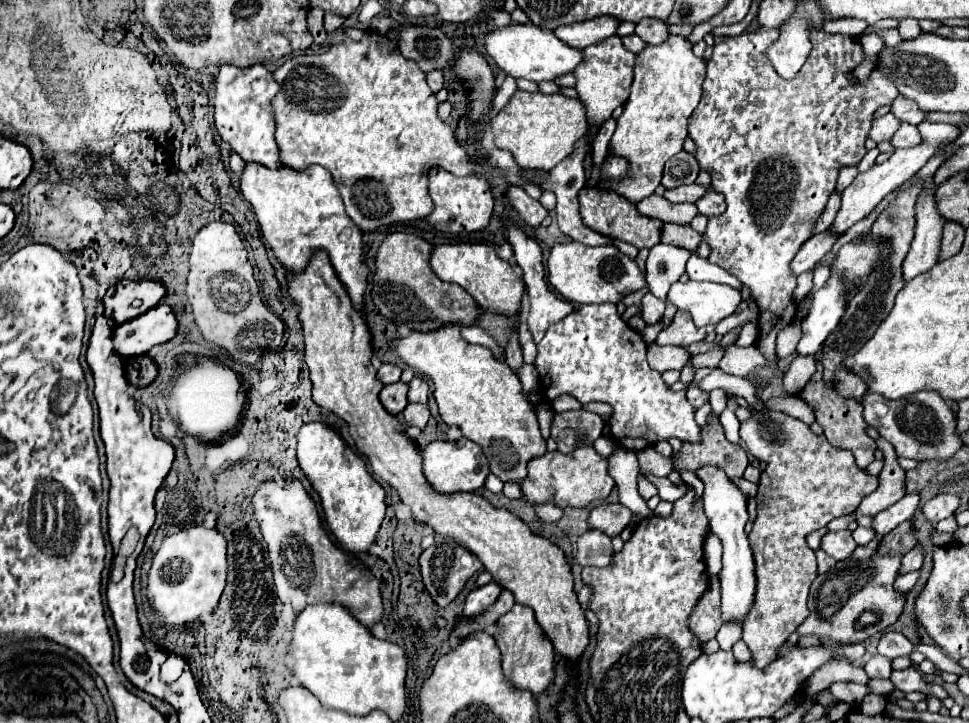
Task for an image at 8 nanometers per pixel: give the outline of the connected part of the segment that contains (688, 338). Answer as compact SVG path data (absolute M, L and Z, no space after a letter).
M676 312L672 324L658 334L656 342L660 346L666 344L674 344L674 346L688 346L692 342L700 342L706 338L706 334L714 332L714 326L702 326L696 328L694 322L690 320L690 316L686 316L686 312Z

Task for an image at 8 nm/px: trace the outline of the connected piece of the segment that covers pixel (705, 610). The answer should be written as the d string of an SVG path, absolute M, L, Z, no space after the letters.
M710 576L710 586L704 592L704 596L698 600L698 604L690 616L690 628L692 628L694 636L698 636L702 644L706 644L710 638L716 636L720 626L722 626L720 584L718 584L716 576Z

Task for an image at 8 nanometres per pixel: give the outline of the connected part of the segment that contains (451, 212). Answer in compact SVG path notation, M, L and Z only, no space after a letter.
M434 168L430 170L430 198L434 202L434 210L428 216L428 222L440 232L448 232L452 236L464 234L464 232L470 234L470 232L480 232L490 224L494 198L484 178L478 178L478 176L458 178L442 168Z

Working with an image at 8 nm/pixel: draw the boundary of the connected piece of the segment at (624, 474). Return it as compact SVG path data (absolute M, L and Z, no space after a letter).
M618 446L618 450L608 458L608 472L616 480L616 486L620 490L620 502L632 512L650 516L652 510L648 510L646 502L638 496L638 490L636 490L636 478L640 474L636 452Z

